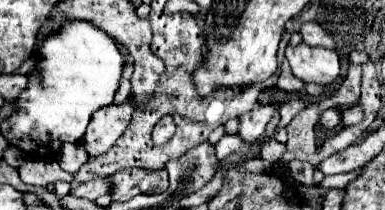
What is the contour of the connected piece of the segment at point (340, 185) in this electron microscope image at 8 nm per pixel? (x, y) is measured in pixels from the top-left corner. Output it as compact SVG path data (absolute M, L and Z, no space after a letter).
M361 168L350 173L325 176L319 186L325 188L325 190L330 188L344 189L354 178L360 175L360 172Z

